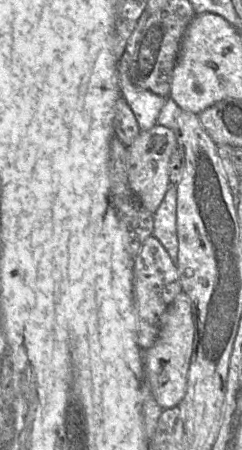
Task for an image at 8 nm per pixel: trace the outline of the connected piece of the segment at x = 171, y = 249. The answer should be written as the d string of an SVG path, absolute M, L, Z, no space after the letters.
M170 184L162 202L153 214L153 235L163 245L175 265L178 257L176 206L176 184Z

